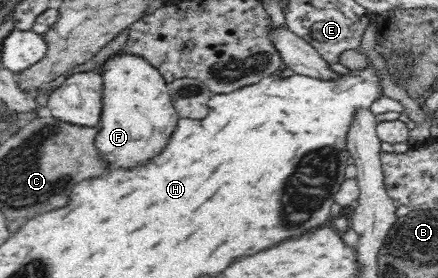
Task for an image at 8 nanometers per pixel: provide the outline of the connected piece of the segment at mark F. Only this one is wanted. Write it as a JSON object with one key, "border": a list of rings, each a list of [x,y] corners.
{"border":[[[120,56],[106,61],[102,112],[94,146],[102,158],[116,168],[136,168],[158,156],[168,144],[181,119],[168,94],[167,82],[144,58]]]}

